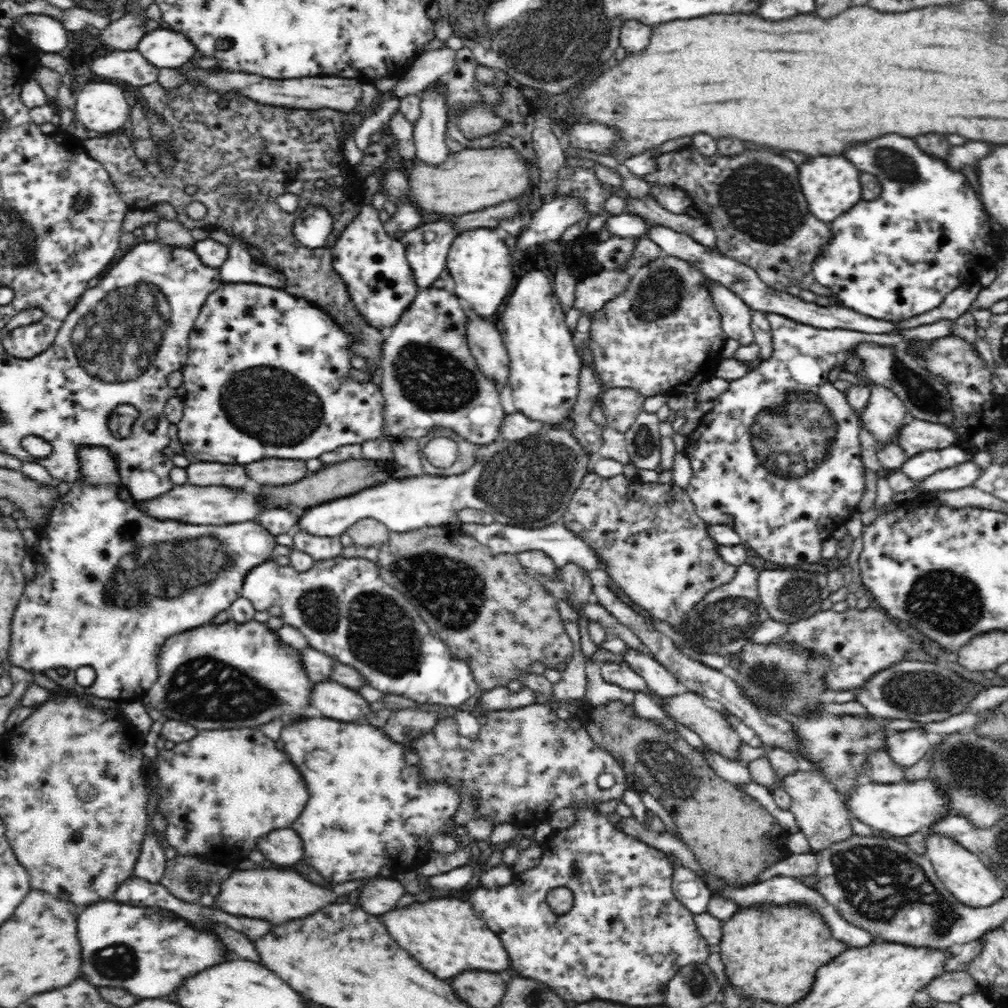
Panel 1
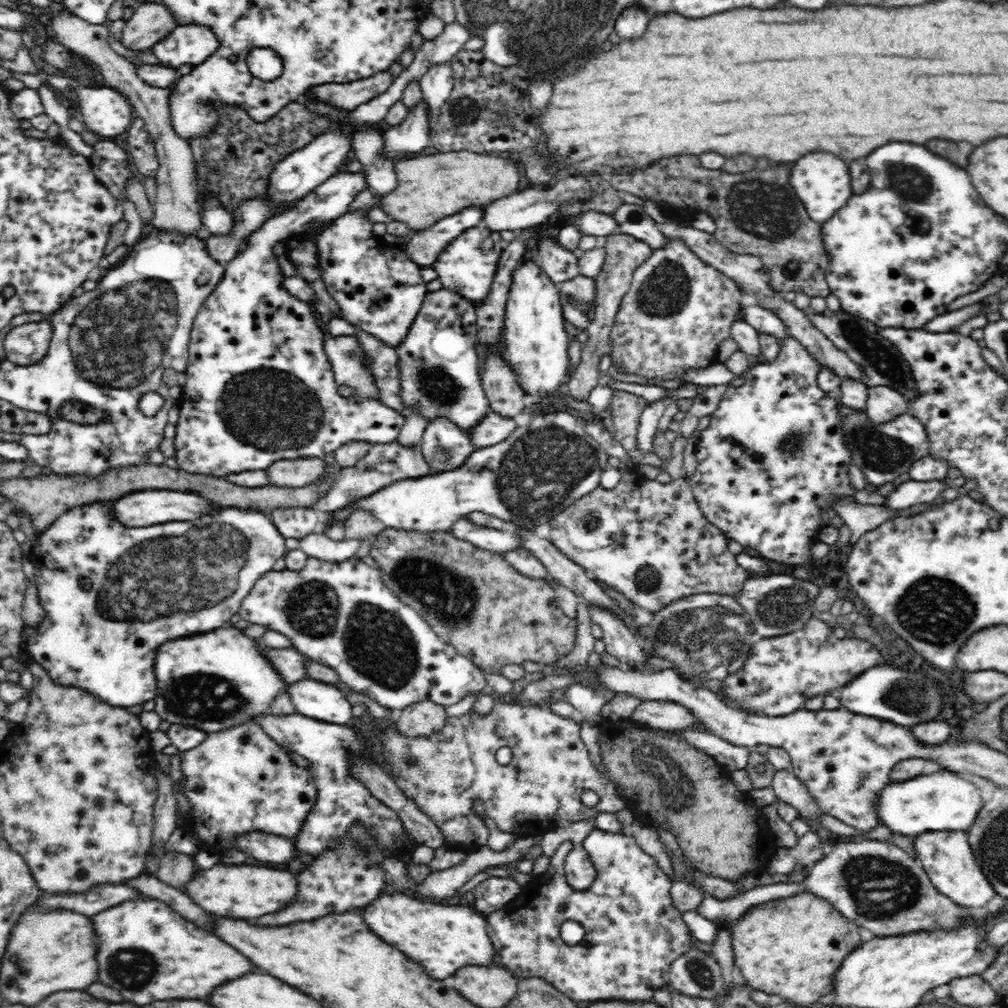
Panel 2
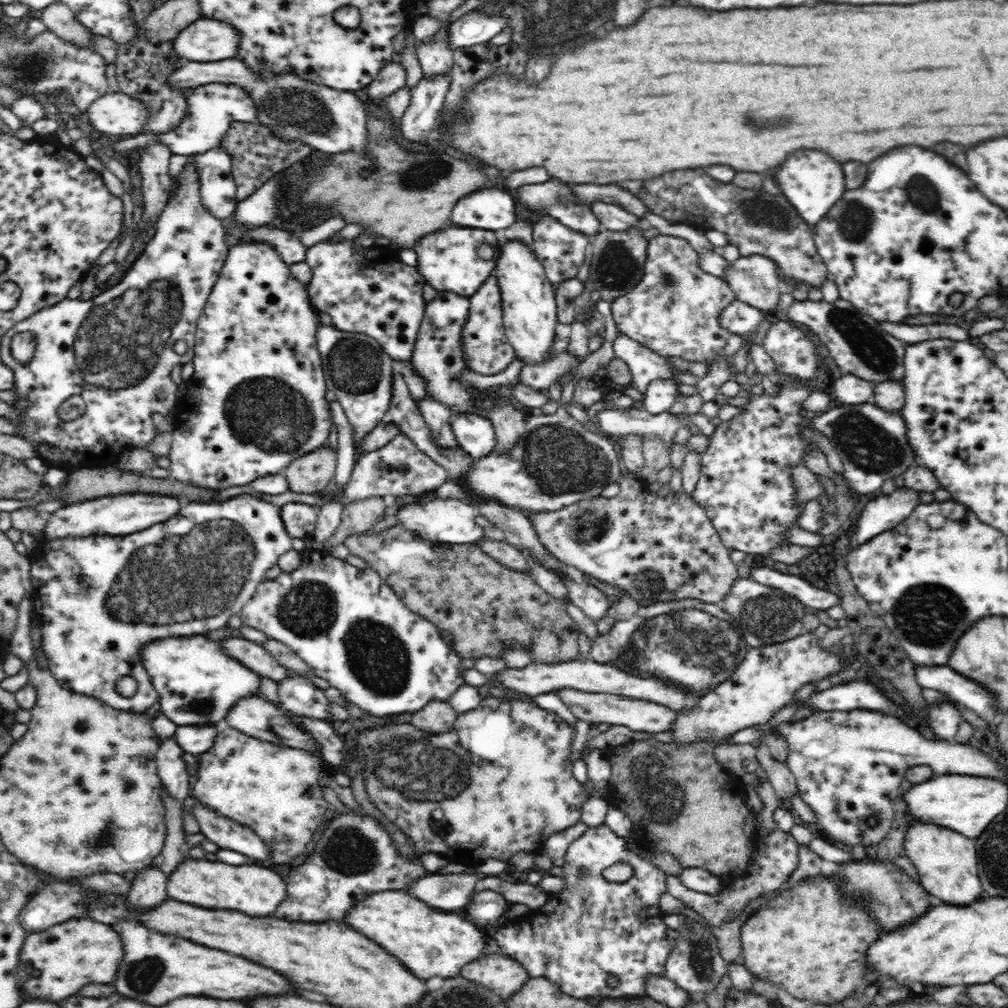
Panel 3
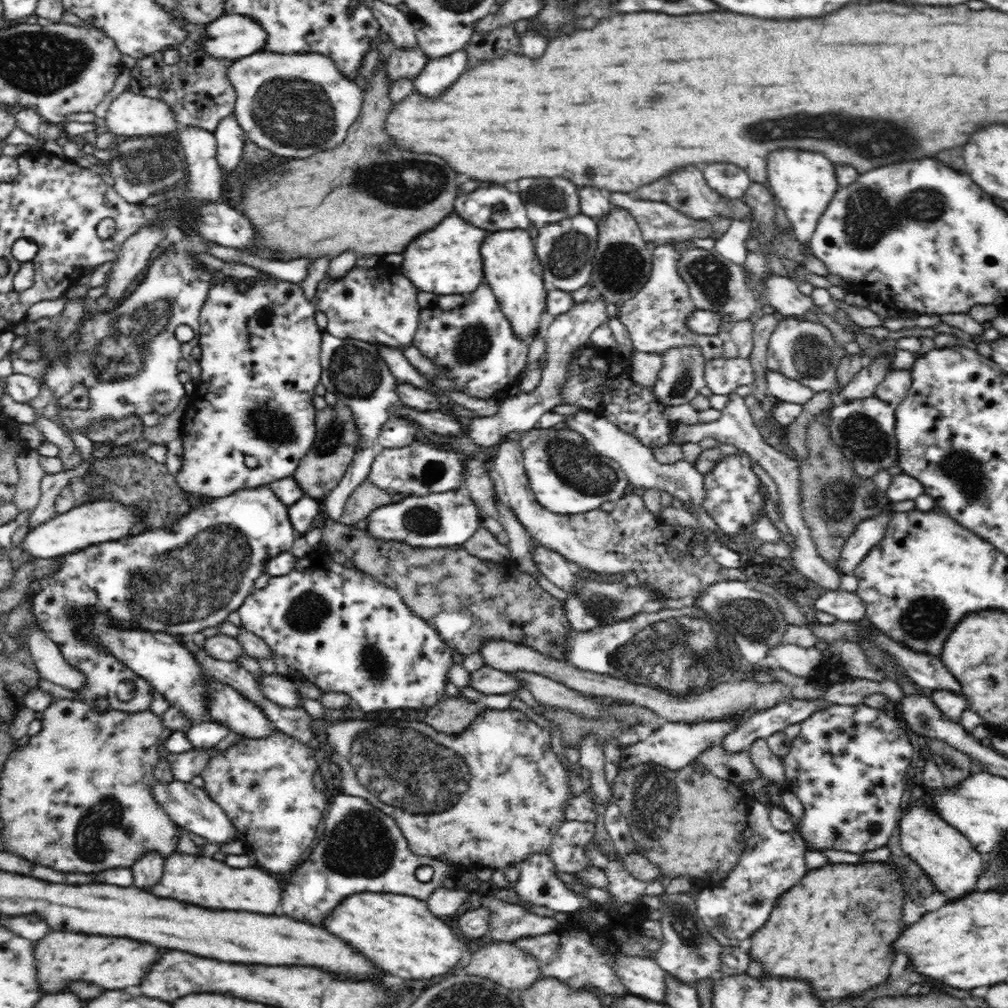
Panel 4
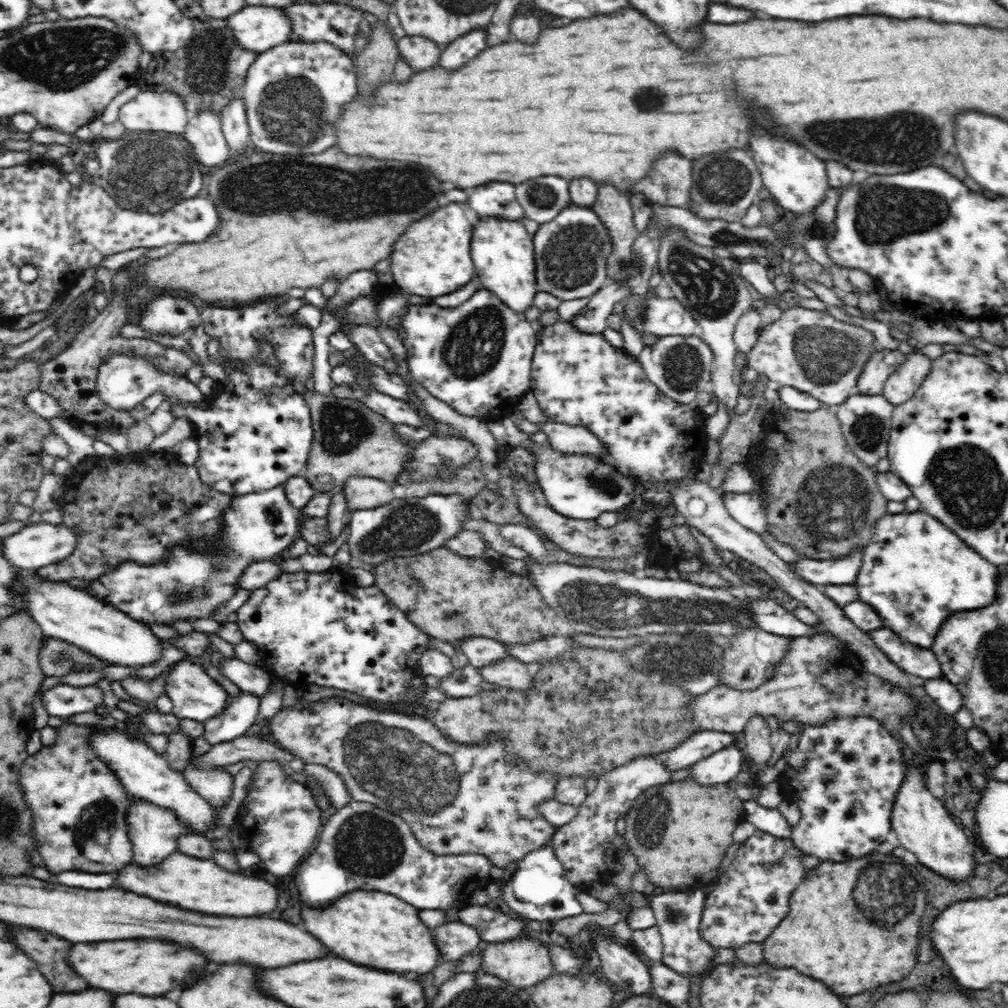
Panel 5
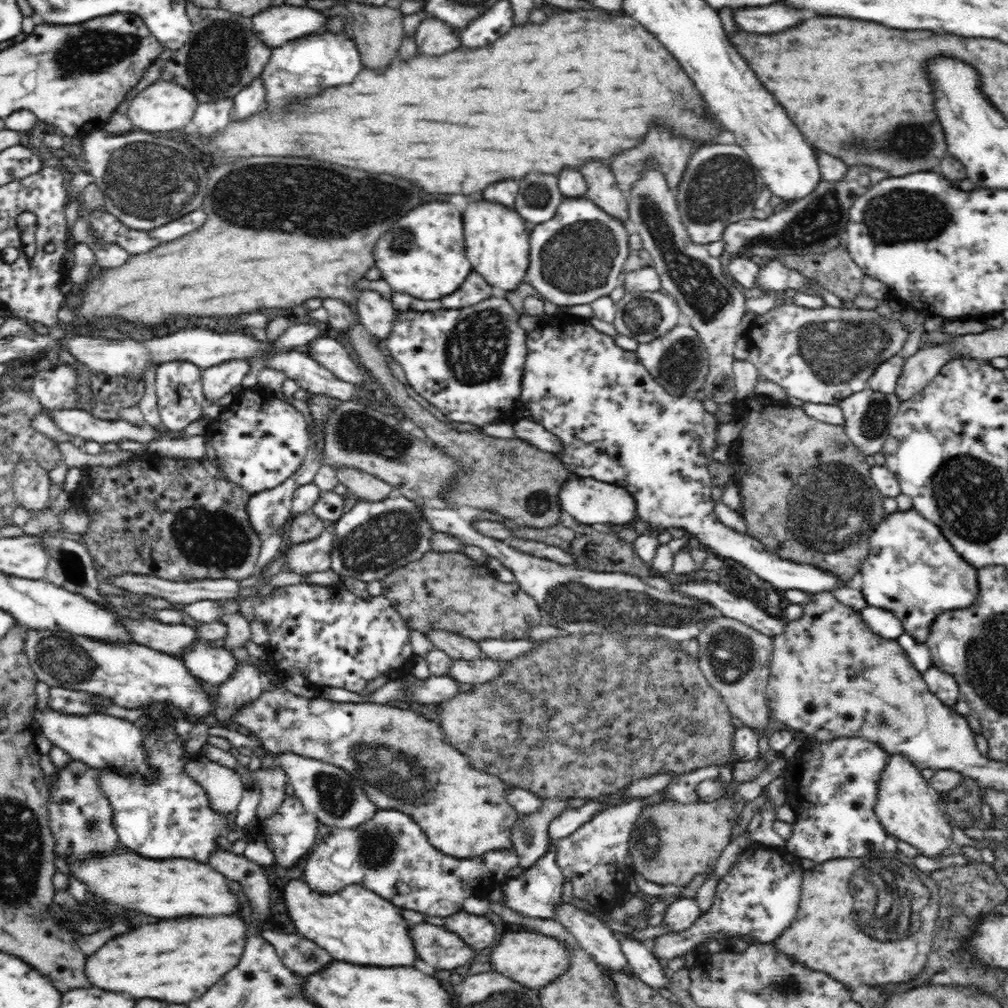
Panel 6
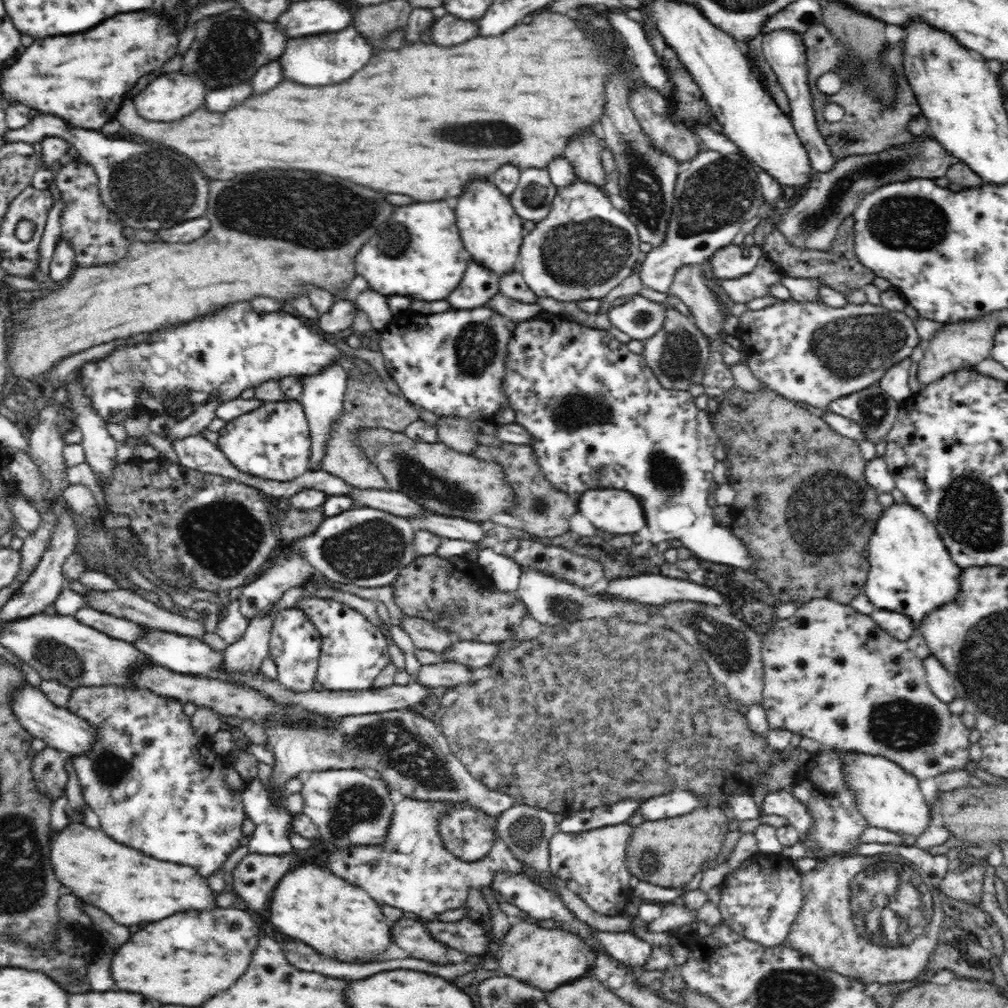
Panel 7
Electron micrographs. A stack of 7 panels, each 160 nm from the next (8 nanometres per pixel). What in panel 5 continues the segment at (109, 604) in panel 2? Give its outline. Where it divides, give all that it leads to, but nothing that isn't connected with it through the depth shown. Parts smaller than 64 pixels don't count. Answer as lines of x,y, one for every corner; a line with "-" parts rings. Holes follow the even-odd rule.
284,484
234,496
228,510
224,510
223,549
215,555
177,546
164,564
141,566
126,562
120,568
114,568
110,574
94,579
88,593
145,625
208,618
214,608
222,606
236,592
236,582
248,564
252,566
260,560
274,560
274,556
280,557
280,552
297,540
302,519
302,512
288,501

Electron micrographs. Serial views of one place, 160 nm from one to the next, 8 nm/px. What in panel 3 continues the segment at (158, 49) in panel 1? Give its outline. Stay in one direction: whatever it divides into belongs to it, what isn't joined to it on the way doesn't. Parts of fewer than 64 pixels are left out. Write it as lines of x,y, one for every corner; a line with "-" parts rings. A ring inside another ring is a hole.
204,17
177,35
174,51
194,63
217,62
236,58
240,40
232,24

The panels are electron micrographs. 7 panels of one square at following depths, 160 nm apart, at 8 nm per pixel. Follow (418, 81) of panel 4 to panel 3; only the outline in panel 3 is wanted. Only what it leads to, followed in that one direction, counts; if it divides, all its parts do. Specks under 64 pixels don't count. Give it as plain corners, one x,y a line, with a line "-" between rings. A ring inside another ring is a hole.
451,72
423,74
411,90
411,101
401,118
400,132
408,140
426,142
438,126
438,112
443,108
452,84

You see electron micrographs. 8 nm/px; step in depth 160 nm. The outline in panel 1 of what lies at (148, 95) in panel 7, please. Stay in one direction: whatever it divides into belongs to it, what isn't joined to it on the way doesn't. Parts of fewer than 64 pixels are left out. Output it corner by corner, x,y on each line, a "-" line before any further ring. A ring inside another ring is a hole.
90,82
82,86
76,99
74,118
89,130
115,133
128,120
130,106
124,92
109,82

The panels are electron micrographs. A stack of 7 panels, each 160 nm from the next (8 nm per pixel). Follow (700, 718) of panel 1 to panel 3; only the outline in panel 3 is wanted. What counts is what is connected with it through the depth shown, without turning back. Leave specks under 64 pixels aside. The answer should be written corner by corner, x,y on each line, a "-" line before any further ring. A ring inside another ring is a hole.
558,688
552,692
566,705
578,720
584,720
591,726
608,724
626,726
634,732
666,732
676,720
676,712
667,706
646,700
631,699
624,695
608,693
590,693
576,688

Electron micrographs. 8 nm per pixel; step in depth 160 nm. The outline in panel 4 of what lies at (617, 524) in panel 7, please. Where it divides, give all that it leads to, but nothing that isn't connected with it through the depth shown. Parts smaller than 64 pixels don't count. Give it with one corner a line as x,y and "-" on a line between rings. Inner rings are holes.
533,428
518,435
525,472
536,501
556,514
584,514
601,504
624,498
629,480
621,466
600,455
582,435
568,429

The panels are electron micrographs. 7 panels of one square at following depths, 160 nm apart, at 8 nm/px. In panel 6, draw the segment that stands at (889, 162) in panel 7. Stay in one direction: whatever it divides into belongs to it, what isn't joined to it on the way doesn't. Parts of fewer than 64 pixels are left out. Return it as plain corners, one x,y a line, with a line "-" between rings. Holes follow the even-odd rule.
850,166
842,180
828,182
822,179
808,196
790,202
786,209
778,213
769,212
769,216
762,220
752,217
728,224
722,235
722,240
726,242
725,250
758,260
764,256
774,259
786,254
822,254
827,250
841,247
840,242
844,237
849,218
849,208
853,205
853,200
866,190
856,181
862,171
868,171
871,185
891,176
890,173
879,169

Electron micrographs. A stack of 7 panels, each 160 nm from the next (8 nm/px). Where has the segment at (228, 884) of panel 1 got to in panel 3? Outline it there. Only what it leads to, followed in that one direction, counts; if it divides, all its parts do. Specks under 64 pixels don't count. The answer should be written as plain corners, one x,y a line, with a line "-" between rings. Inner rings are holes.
184,858
167,876
166,892
170,898
214,910
240,910
250,916
268,916
284,898
284,882
272,870
260,866
228,866
222,862

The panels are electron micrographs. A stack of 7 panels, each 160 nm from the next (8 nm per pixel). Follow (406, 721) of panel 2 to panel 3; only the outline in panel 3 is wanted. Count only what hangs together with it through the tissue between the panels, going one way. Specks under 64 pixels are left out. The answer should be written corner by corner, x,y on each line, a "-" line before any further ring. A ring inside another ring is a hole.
430,701
416,714
412,714
412,725
430,733
448,732
458,726
459,713
450,706
449,701

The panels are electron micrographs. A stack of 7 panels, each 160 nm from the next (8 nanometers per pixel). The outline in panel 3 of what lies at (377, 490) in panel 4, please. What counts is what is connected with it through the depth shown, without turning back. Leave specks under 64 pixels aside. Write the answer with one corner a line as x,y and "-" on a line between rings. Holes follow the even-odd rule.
367,497
344,505
337,532
323,543
323,551
344,543
351,535
367,532
384,515
386,504
382,497

